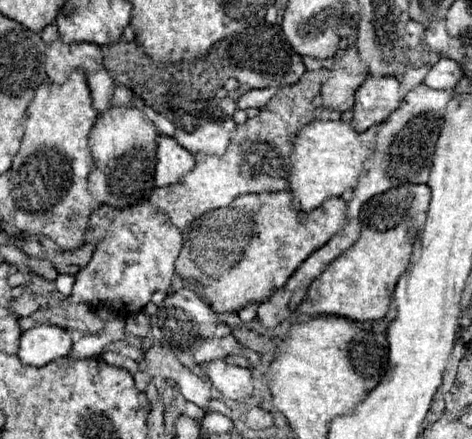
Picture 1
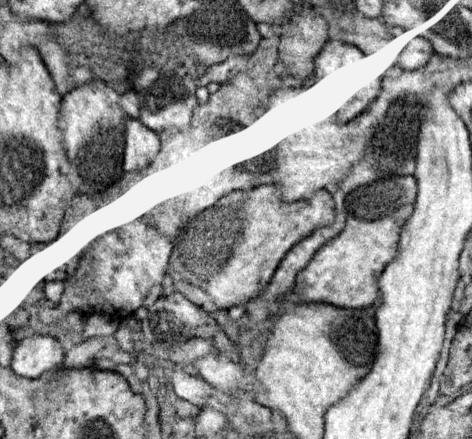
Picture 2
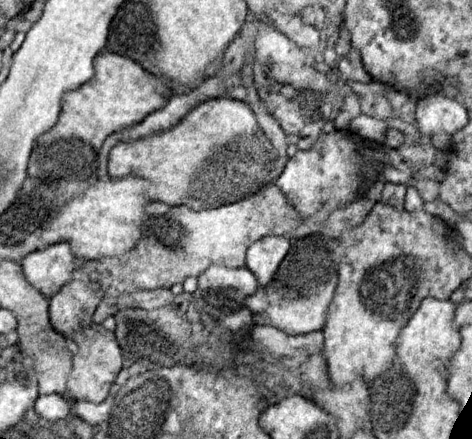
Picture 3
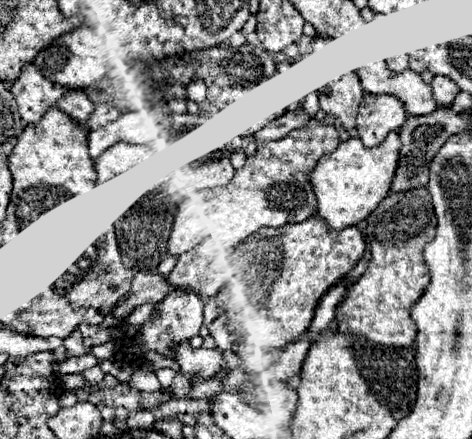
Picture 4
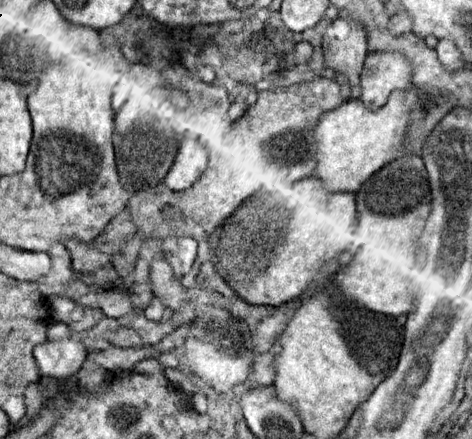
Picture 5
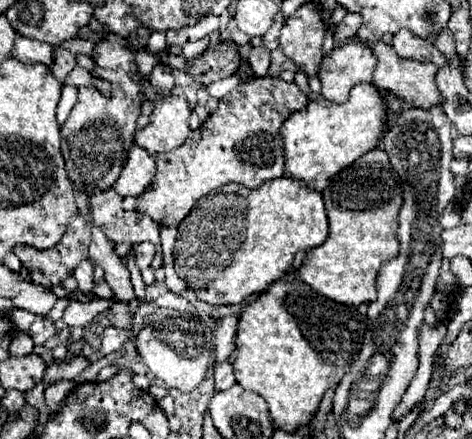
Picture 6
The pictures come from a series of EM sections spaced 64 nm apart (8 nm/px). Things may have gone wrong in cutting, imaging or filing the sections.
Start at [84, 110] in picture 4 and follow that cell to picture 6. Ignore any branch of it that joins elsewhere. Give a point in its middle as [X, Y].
[27, 52]

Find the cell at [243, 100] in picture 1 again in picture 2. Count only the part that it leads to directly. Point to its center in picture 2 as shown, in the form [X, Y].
[223, 72]

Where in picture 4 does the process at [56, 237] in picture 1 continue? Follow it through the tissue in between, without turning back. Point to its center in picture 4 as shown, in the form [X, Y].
[78, 281]

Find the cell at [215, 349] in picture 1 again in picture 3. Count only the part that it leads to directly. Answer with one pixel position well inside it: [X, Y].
[309, 78]

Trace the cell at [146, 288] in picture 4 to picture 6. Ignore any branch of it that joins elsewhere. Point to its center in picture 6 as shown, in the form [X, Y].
[124, 227]

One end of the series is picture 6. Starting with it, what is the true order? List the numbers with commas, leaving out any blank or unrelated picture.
6, 5, 4, 3, 2, 1

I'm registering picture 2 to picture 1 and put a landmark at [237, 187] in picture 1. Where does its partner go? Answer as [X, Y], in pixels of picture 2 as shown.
[221, 186]

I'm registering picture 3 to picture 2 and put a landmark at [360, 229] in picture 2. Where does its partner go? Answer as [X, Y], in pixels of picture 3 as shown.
[92, 132]

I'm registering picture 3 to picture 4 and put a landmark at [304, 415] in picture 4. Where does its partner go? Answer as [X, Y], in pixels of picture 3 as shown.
[230, 29]

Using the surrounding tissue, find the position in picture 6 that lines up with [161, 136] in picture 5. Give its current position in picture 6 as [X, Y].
[109, 144]

